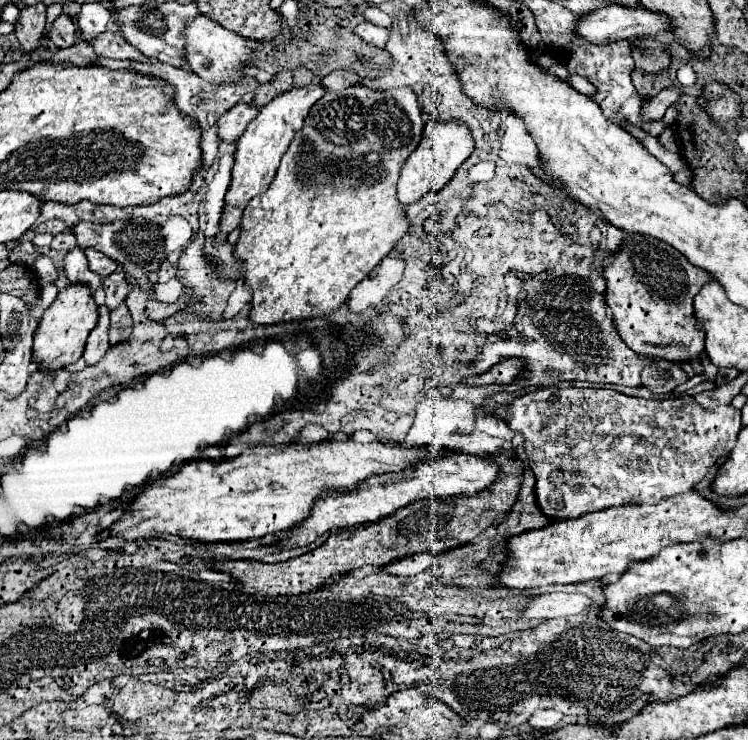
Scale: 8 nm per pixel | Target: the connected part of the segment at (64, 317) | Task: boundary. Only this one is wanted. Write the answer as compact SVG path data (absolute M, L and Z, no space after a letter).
M70 284L68 288L64 288L58 298L54 300L54 304L44 312L36 332L34 332L34 356L32 360L40 364L42 370L48 372L56 372L60 368L66 368L70 364L74 364L84 350L86 338L92 332L92 328L98 322L98 306L94 302L94 298L86 292L86 288L74 288L74 284Z

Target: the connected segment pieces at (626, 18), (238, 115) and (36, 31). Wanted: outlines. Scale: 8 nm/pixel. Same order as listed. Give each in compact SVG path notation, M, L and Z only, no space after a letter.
M610 4L610 8L598 8L588 14L580 14L574 34L592 44L610 44L614 40L634 40L638 36L658 36L666 32L666 16L654 16L646 8L622 8Z
M236 104L234 110L226 112L226 116L218 120L218 138L224 142L238 140L238 136L242 136L242 132L250 124L250 120L254 120L254 116L258 116L258 110L254 106Z
M38 2L36 6L24 6L14 24L14 34L26 52L36 50L46 24L46 6Z

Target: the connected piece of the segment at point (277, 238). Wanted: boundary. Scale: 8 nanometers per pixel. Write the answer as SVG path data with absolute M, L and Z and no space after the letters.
M350 86L346 88L346 92L340 94L324 94L312 108L310 114L304 122L304 128L298 130L298 134L294 136L294 140L290 142L286 154L282 156L280 168L274 176L274 182L270 184L270 188L262 194L256 196L244 212L242 224L240 224L240 238L236 242L234 248L234 256L238 260L242 260L242 276L244 276L244 284L252 290L252 302L250 302L250 322L252 324L284 324L284 322L296 322L296 320L310 320L310 318L326 318L332 312L336 312L350 296L350 290L364 280L372 268L394 248L394 244L408 232L408 218L404 214L404 206L400 206L398 198L396 198L396 182L398 182L398 174L402 164L406 162L406 158L416 150L420 138L424 132L424 124L420 118L420 108L418 108L418 100L416 94L410 92L410 88L398 88L398 90L370 90L366 86Z

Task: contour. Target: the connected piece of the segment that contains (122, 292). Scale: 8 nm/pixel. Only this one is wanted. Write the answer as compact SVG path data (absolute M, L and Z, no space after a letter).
M114 272L108 278L104 278L102 286L104 286L104 292L106 292L106 306L110 310L118 308L126 300L128 292L132 290L132 286L126 284L126 276L122 276L122 272Z

